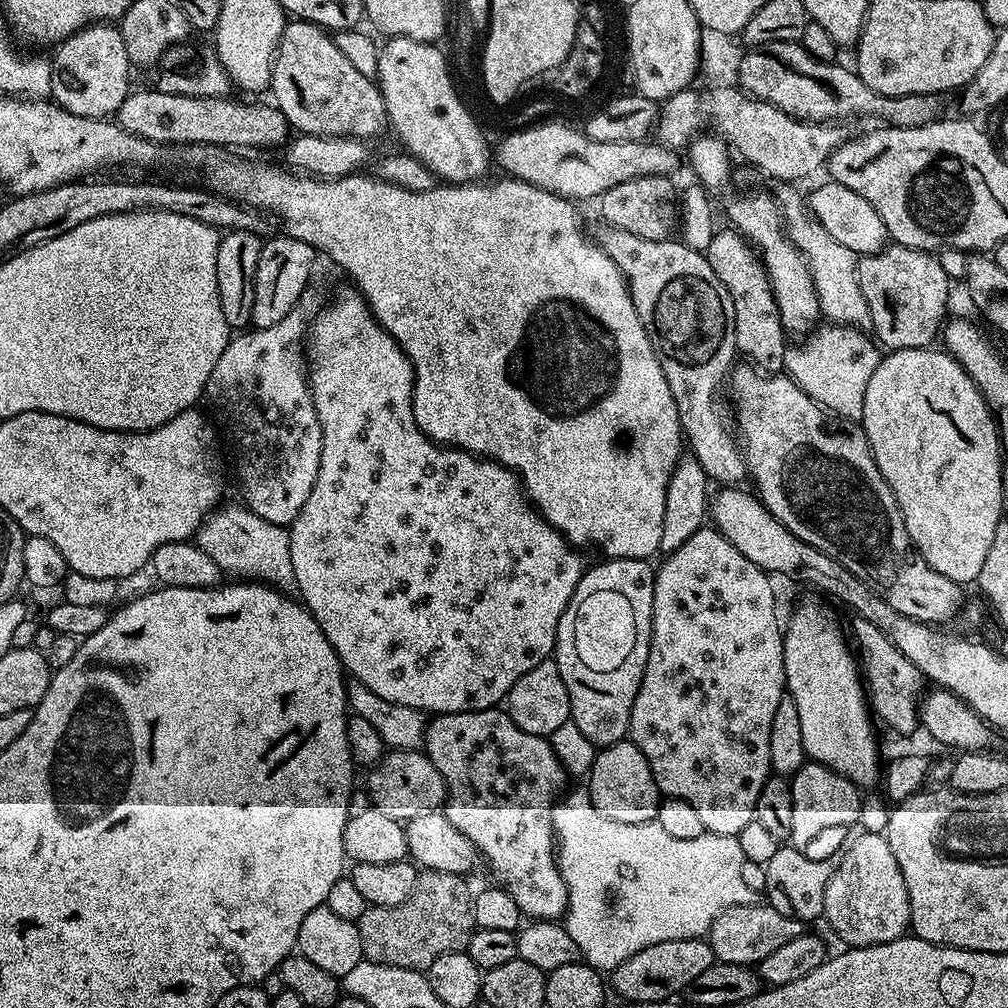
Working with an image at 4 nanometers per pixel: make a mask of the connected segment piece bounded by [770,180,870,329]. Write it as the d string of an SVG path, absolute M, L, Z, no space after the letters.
M774 180L770 184L770 195L776 201L780 216L784 220L784 232L807 259L814 290L818 294L821 317L863 329L870 325L870 310L866 306L866 298L862 294L862 286L858 280L856 252L842 246L842 242L837 242L835 238L830 238L830 234L826 234L822 222L816 220L811 208L808 207L805 193L803 191L800 193L796 188L799 187L793 181Z

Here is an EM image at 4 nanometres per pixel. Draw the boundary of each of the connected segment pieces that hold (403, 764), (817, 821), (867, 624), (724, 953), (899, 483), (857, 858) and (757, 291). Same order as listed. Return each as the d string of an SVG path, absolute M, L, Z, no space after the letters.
M389 751L372 770L368 776L366 791L372 798L372 807L382 810L382 814L387 814L390 818L407 822L427 812L435 812L445 803L442 774L438 774L434 762L430 762L423 751Z
M806 762L790 777L794 810L788 840L791 847L800 852L808 852L811 844L823 832L832 832L835 828L848 828L862 816L862 792L857 785L845 778L841 772L827 768L824 764Z
M856 616L853 621L850 636L862 665L862 680L866 685L871 711L875 715L877 712L898 735L908 736L921 723L918 705L926 692L925 678L918 666L914 666L914 662L910 662L910 658L906 658L906 654L902 654L902 650L898 650L898 646L894 646L894 642L890 642L878 626L874 626L874 622L861 616Z
M761 902L746 906L730 906L730 910L718 914L706 939L719 963L756 966L762 958L766 958L766 954L774 954L778 946L786 946L790 938L805 935L805 932L805 925L801 921L786 918L778 914L778 910L774 910L771 904Z
M935 347L889 351L881 359L878 370L874 370L870 382L866 382L866 402L862 406L860 420L866 438L870 442L870 450L874 454L874 462L878 462L878 470L882 470L882 478L886 478L886 482L902 510L906 530L910 534L914 546L922 554L922 558L926 558L926 562L935 572L950 578L955 584L971 585L978 578L978 570L982 570L982 562L990 551L990 542L994 542L994 530L998 530L998 526L1002 523L1003 516L1000 515L1004 512L1006 498L1002 494L1000 430L996 426L995 416L992 415L992 411L982 398L976 383L970 378L970 374L947 352L937 350Z
M862 832L859 835L843 851L842 865L831 876L826 888L826 898L823 899L825 921L828 920L837 936L845 943L843 945L851 948L865 948L897 940L907 933L911 925L906 882L887 837L876 832Z
M735 230L717 231L710 242L706 253L710 262L710 270L718 274L722 286L730 290L730 298L734 302L734 326L736 327L736 351L747 363L757 367L765 374L780 374L785 371L784 354L786 351L786 333L782 326L782 318L778 314L778 302L774 298L774 290L770 286L770 278L764 264L760 260L760 253L748 243L745 236Z

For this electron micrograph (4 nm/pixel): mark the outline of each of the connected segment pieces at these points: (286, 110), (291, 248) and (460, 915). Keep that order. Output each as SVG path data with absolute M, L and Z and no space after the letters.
M295 18L289 19L284 25L284 33L280 39L280 47L276 49L276 58L272 61L272 83L270 85L270 96L274 101L275 107L280 109L280 113L284 115L289 125L297 133L305 136L355 136L357 140L365 142L371 141L371 136L379 134L383 128L388 124L388 115L386 114L386 106L384 99L380 93L380 86L376 83L373 77L361 74L359 70L352 65L336 48L335 39L325 29L321 28L318 24L312 24L308 20L298 20Z
M287 234L269 235L260 245L258 270L254 274L254 314L252 328L275 326L282 322L286 314L300 300L301 294L309 289L308 279L312 276L312 267L316 264L318 253L306 242Z
M420 872L414 886L414 894L402 902L402 906L369 906L358 921L362 950L365 960L373 960L386 966L409 968L415 972L424 972L442 954L463 952L467 949L472 933L476 931L476 919L472 909L473 889L468 889L464 876L455 876L449 872Z

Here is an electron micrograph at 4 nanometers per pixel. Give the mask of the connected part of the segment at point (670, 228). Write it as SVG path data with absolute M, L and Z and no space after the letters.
M639 176L606 190L598 200L603 223L618 230L630 230L638 238L669 239L678 228L678 188L676 192L672 182L667 176Z

